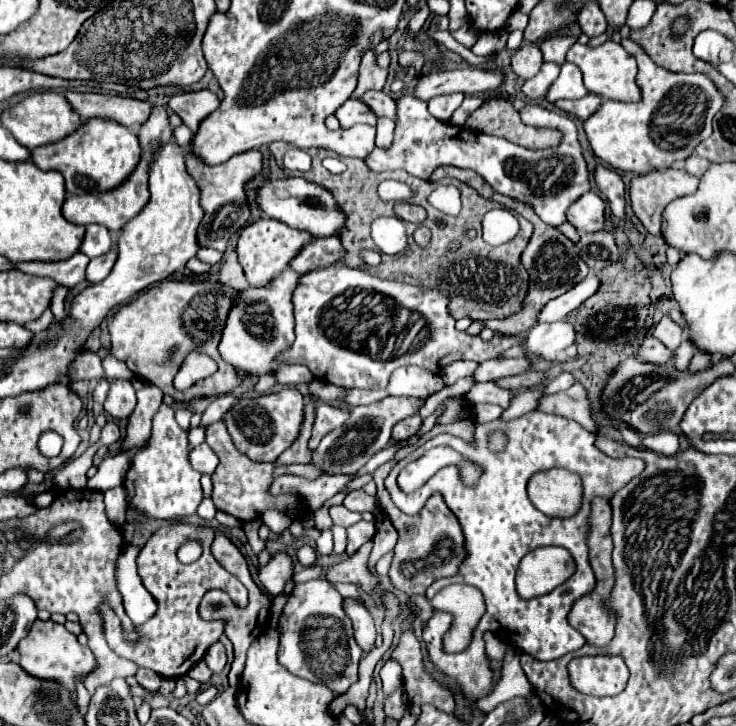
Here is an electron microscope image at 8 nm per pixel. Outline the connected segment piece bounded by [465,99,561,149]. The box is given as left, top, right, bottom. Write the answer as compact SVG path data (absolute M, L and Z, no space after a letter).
M511 99L487 101L483 103L465 123L467 129L481 131L487 135L503 137L523 147L555 147L561 135L555 129L535 129L523 125L519 111L513 107Z

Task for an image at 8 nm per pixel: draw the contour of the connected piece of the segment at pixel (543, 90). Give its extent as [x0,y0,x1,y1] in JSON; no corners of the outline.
[523,63,559,99]

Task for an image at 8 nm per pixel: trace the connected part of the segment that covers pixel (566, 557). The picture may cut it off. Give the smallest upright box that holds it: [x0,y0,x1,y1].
[517,547,575,599]

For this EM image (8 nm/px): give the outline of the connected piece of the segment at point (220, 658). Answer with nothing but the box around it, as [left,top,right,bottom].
[203,641,227,673]

